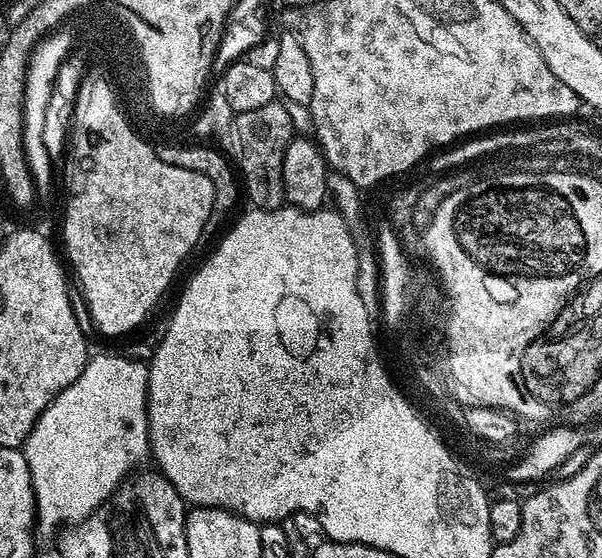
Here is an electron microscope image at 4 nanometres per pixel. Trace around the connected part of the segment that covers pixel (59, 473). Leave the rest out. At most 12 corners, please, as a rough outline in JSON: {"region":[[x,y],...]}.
{"region":[[93,354],[22,450],[35,530],[101,510],[150,455],[148,363]]}

